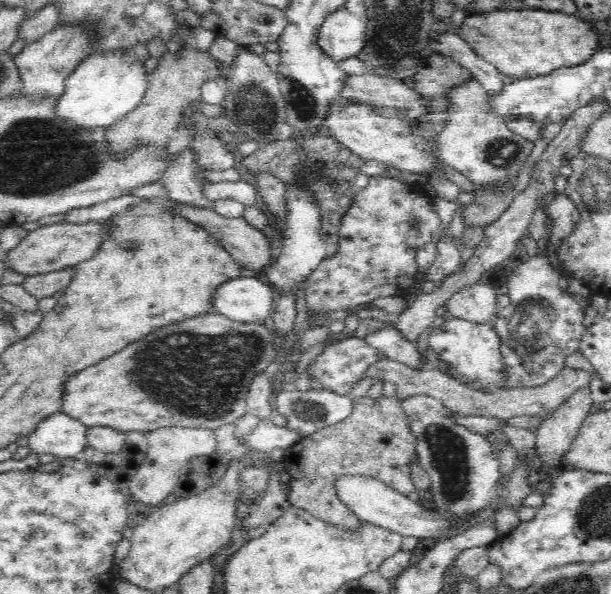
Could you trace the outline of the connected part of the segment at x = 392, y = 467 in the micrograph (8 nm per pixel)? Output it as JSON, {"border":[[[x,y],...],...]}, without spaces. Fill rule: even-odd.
{"border":[[[383,396],[378,402],[370,397],[356,397],[353,415],[335,427],[326,427],[321,431],[313,432],[309,437],[303,438],[297,445],[285,451],[283,457],[284,475],[289,482],[289,502],[293,507],[310,511],[324,521],[334,523],[346,529],[359,528],[358,518],[346,506],[341,505],[334,487],[335,478],[344,474],[367,475],[377,478],[378,481],[394,488],[402,495],[417,493],[418,487],[414,485],[412,472],[409,466],[411,459],[416,456],[415,438],[408,428],[405,412],[401,409],[400,399]]]}

